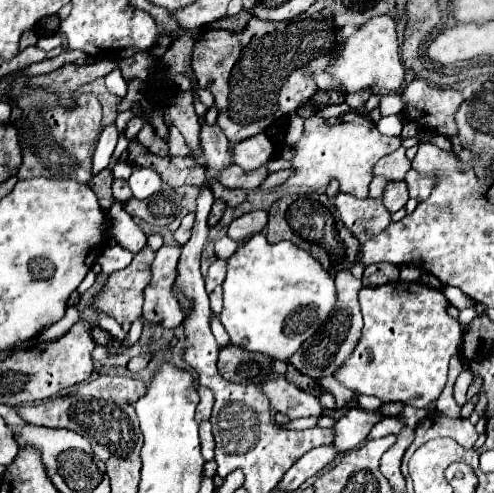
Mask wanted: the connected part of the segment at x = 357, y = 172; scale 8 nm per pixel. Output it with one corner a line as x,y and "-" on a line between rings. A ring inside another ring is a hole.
349,111
335,119
309,117
305,119
303,135
297,141
295,155
291,159
293,175
275,189
287,189
299,185
311,189
323,189
329,185
331,179
337,179
341,183
343,193
355,195
357,199
365,199
369,193
369,183
373,179
375,163
381,157
393,153
399,145
401,145
401,137
381,135
375,123
357,111

